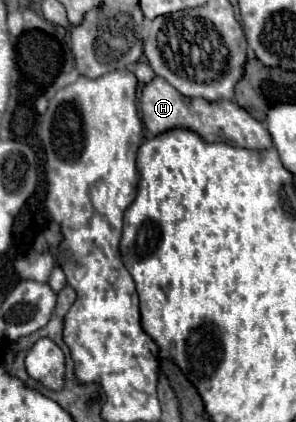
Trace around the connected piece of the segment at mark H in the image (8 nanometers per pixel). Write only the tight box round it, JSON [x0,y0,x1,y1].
[140,77,272,151]

